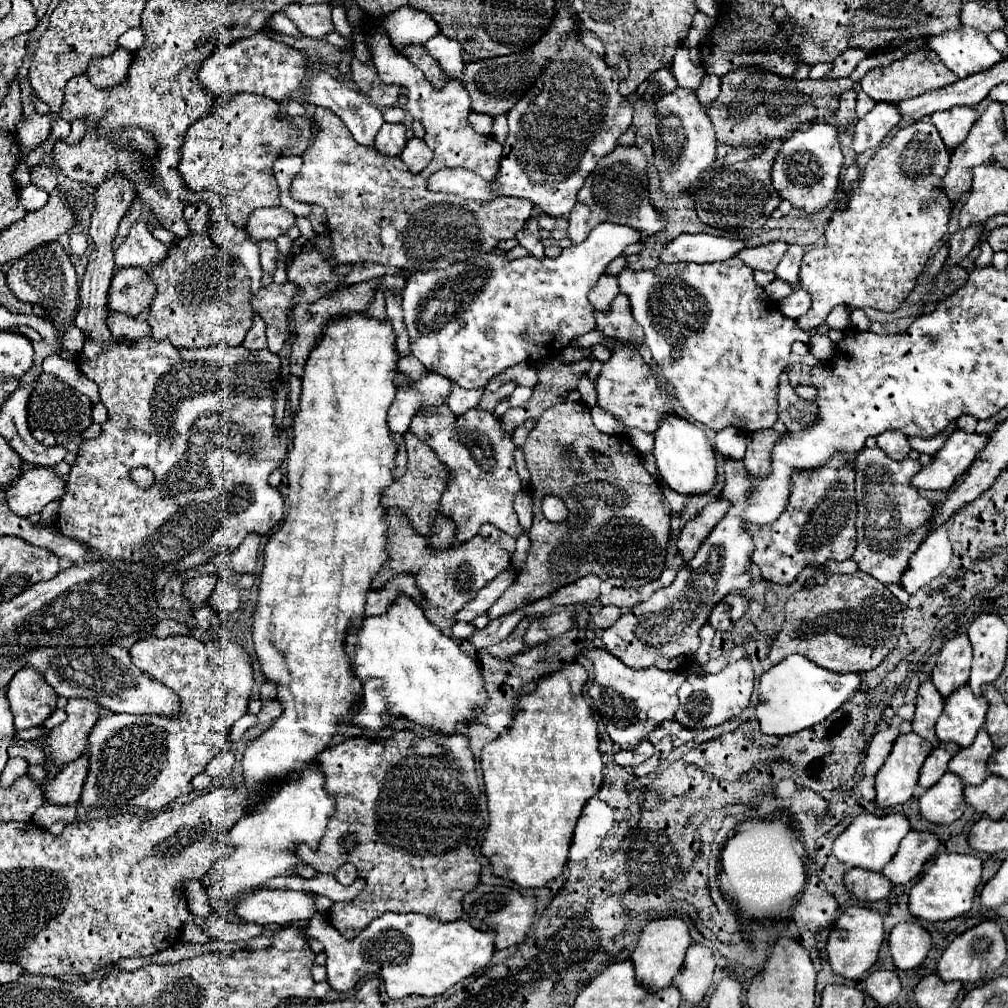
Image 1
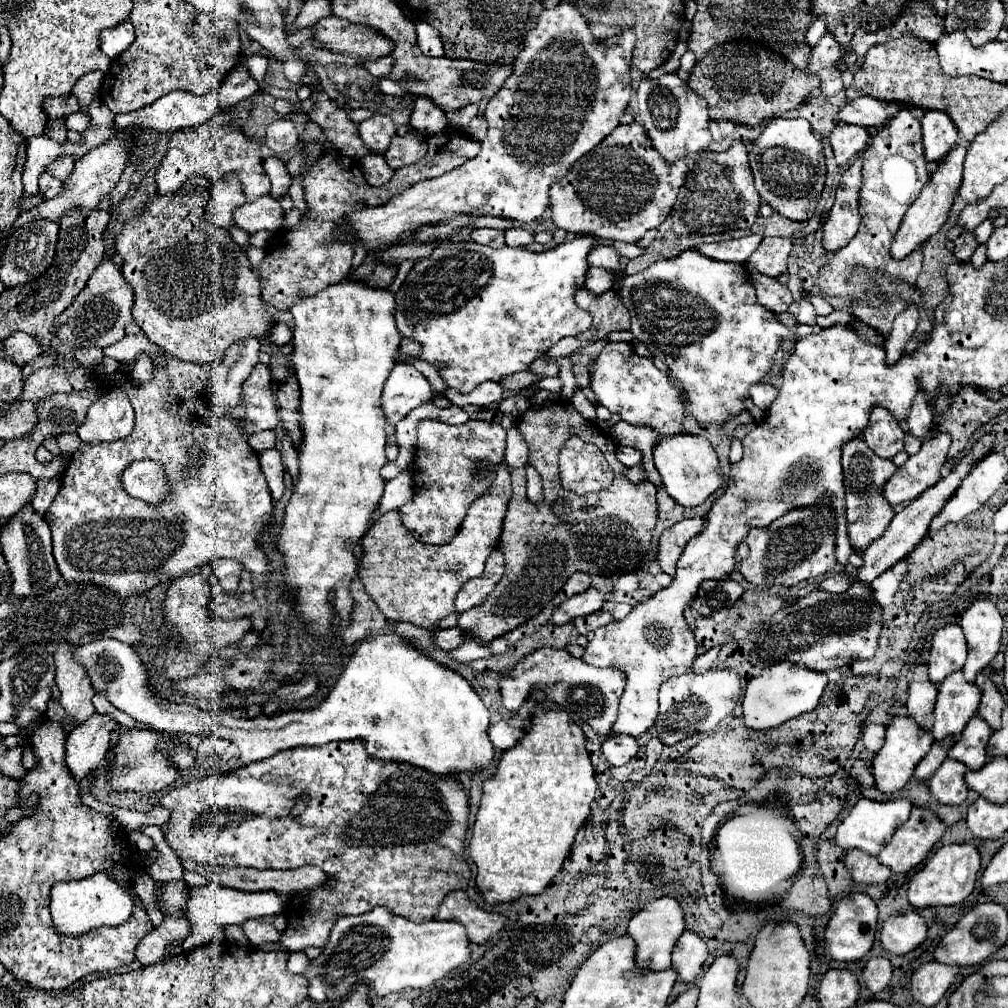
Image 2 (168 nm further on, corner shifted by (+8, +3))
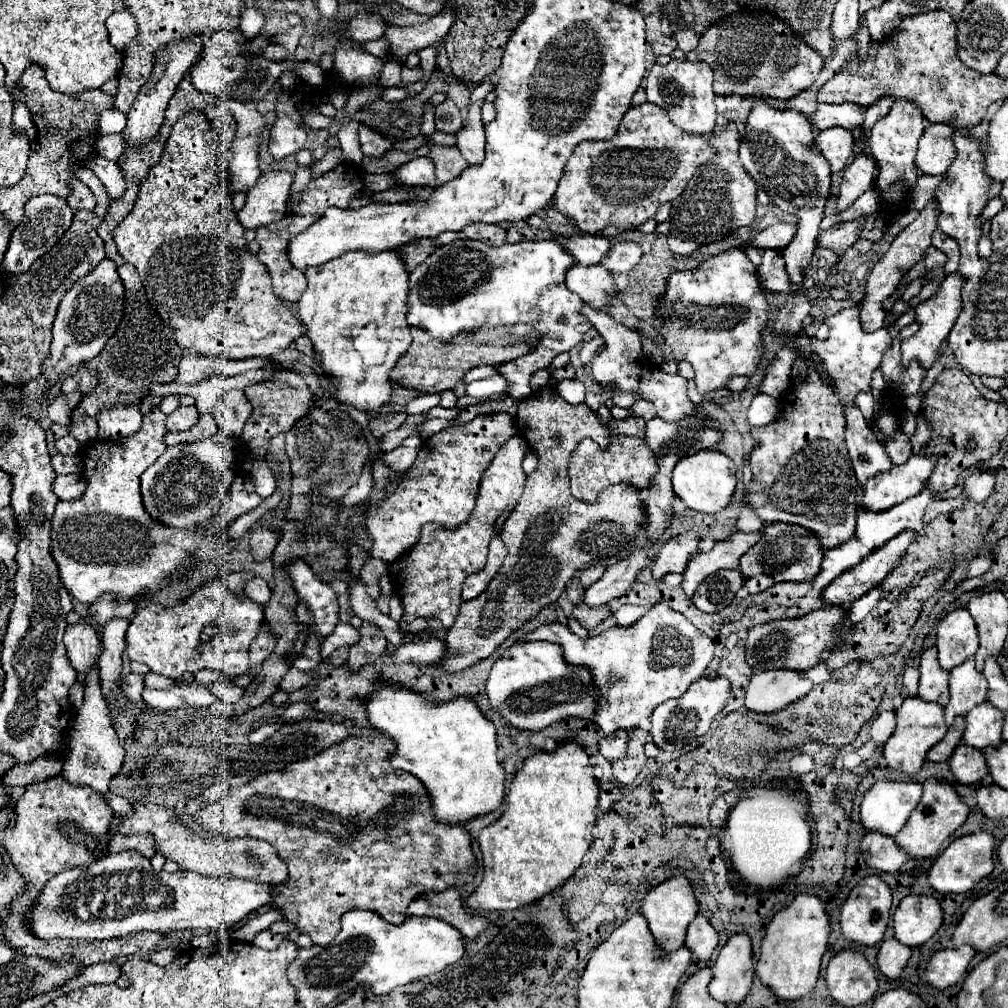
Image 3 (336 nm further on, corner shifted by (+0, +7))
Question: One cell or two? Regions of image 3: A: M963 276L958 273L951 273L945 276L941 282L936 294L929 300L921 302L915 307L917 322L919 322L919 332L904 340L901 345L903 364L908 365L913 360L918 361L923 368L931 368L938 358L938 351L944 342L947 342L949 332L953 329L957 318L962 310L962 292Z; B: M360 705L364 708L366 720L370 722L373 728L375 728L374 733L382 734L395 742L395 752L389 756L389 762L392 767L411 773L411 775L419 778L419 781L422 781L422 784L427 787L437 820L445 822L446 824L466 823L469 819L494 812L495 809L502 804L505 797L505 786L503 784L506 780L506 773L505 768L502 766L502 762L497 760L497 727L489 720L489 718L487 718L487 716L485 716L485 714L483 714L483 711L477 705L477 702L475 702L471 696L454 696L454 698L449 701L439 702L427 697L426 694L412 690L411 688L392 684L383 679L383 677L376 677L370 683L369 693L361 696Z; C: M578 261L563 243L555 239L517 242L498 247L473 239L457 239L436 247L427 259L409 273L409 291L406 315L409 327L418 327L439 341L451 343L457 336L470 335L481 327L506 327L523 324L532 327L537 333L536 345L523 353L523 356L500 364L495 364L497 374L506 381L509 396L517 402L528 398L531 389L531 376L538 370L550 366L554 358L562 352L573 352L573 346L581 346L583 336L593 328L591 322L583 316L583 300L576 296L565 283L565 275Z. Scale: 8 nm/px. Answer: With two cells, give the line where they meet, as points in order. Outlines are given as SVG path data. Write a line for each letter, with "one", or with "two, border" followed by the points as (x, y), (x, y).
A: one
B: one
C: one

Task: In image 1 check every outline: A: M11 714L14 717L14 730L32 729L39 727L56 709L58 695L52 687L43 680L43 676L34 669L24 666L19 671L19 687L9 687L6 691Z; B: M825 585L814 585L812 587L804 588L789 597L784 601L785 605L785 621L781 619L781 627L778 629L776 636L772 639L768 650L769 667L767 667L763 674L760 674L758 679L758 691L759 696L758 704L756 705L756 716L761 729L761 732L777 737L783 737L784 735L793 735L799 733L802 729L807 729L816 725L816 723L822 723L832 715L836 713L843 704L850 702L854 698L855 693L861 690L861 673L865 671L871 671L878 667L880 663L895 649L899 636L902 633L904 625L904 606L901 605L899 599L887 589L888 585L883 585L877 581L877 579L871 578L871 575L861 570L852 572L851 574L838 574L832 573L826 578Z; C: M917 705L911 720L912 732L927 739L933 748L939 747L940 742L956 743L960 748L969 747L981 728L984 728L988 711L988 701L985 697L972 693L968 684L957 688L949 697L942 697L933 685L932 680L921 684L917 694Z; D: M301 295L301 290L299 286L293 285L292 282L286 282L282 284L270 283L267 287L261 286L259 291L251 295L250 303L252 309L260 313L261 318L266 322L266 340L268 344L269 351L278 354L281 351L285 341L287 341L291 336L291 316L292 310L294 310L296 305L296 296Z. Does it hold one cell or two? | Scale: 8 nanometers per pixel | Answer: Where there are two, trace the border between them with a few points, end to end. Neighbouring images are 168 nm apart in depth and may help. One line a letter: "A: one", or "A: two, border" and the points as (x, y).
A: one
B: two, border (769, 665), (775, 664), (789, 654), (799, 653), (818, 666), (833, 672), (860, 674)
C: two, border (945, 698), (944, 706), (934, 727), (935, 735), (940, 741)
D: one

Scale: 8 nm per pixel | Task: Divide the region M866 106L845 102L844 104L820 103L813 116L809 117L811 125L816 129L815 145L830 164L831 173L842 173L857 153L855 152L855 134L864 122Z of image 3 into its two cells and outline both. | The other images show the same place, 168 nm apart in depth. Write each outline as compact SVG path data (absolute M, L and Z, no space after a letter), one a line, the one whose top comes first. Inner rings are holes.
M845 102L844 104L820 103L813 116L809 117L816 131L828 130L833 127L857 131L864 122L866 106Z
M833 127L816 133L815 145L830 164L831 173L842 173L857 153L855 152L855 131Z

